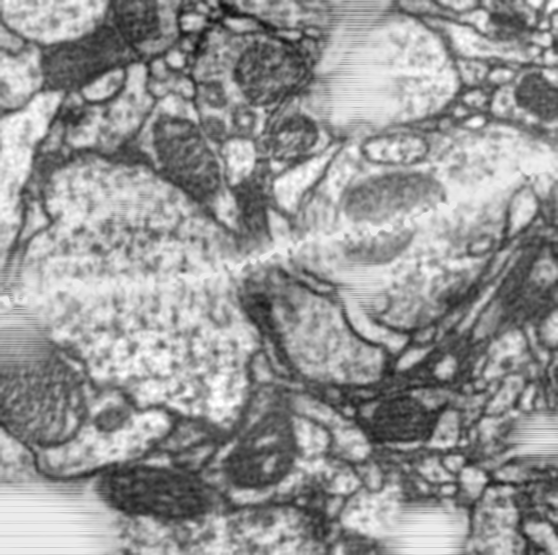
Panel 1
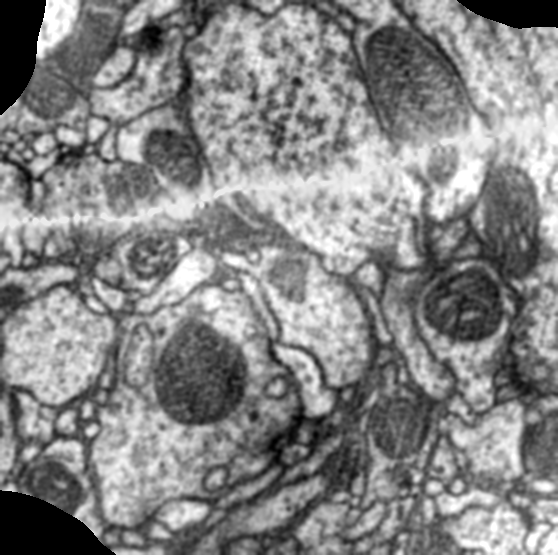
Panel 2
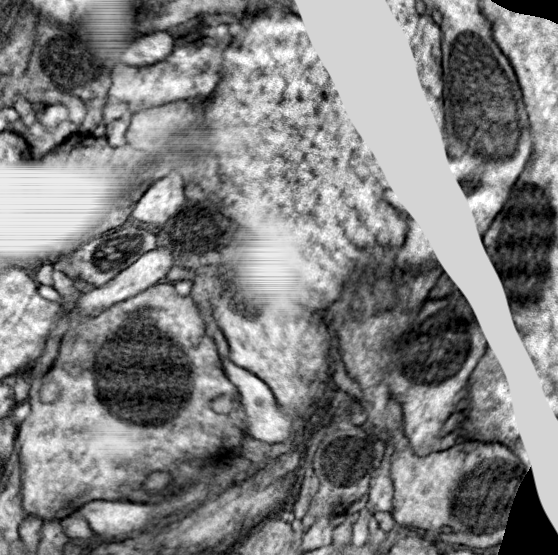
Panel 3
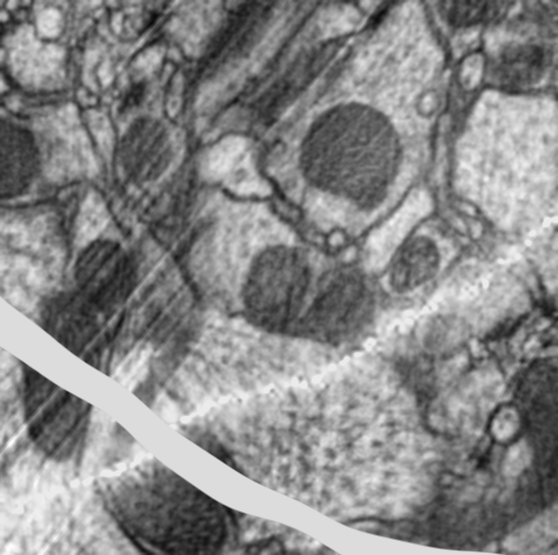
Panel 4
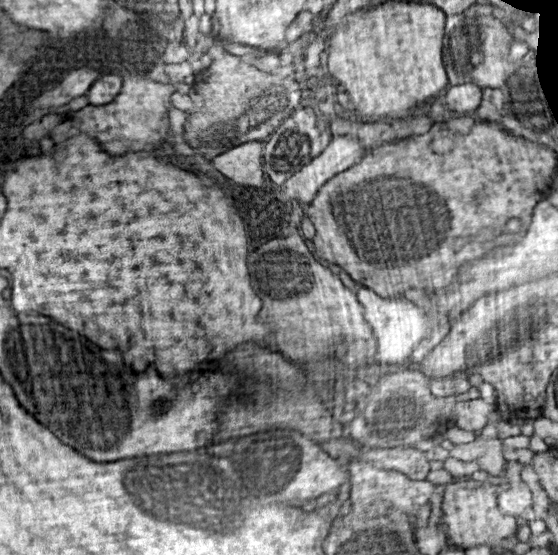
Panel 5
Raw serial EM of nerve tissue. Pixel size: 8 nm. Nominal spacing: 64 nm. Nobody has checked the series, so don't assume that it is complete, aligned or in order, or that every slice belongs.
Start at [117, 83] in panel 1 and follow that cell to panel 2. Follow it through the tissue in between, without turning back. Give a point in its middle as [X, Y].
[118, 66]

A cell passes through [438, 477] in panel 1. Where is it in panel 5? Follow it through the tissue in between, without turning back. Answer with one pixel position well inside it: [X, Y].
[408, 460]

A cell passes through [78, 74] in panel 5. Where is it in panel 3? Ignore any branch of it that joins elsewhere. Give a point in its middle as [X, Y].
[488, 133]

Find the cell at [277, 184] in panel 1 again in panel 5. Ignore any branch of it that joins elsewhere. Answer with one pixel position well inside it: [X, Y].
[341, 153]

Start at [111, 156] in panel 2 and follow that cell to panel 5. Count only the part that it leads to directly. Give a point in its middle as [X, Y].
[181, 102]

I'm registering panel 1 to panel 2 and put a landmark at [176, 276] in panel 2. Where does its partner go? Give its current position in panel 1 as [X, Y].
[302, 168]

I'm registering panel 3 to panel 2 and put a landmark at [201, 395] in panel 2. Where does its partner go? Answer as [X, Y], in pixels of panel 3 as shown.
[140, 395]

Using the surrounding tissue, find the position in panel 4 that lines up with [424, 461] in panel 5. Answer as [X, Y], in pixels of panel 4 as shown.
[99, 114]

